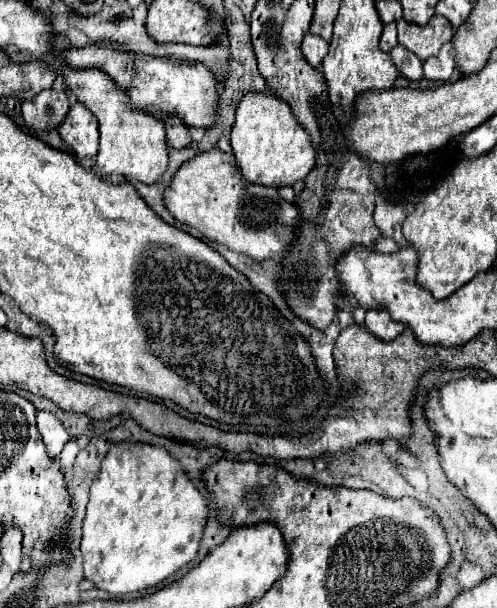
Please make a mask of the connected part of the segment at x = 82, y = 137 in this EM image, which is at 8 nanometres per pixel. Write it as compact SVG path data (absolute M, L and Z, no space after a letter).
M72 104L58 132L62 140L74 150L74 156L78 160L94 158L98 154L98 122L84 104Z

